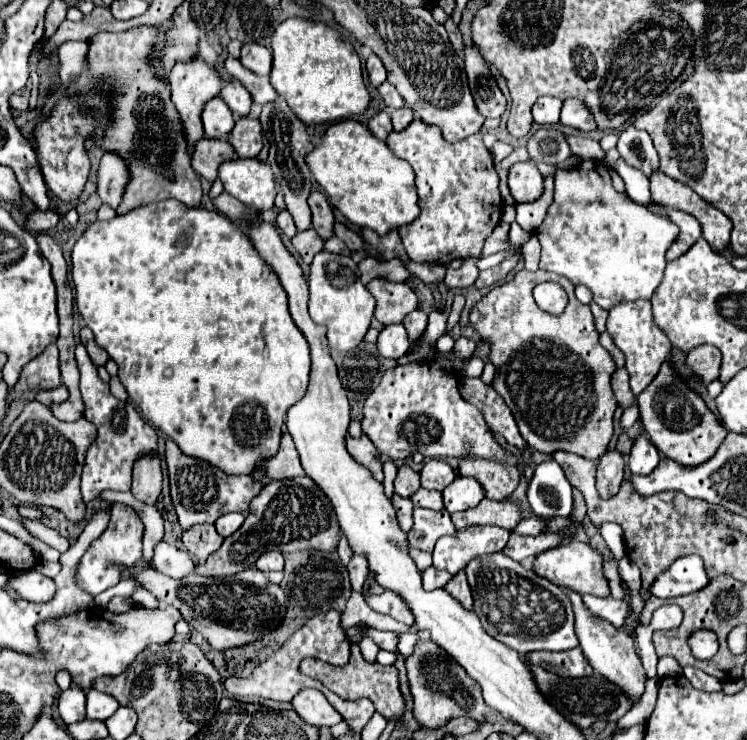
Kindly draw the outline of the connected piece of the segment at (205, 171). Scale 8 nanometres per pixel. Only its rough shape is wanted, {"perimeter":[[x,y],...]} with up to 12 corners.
{"perimeter":[[204,138],[192,152],[192,168],[214,182],[222,162],[234,158],[228,140]]}

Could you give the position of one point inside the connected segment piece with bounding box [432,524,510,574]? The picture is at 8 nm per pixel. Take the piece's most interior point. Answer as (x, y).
(451, 553)

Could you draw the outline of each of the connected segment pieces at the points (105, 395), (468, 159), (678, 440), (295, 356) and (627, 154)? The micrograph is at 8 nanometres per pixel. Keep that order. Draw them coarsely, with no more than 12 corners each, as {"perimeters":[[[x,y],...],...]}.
{"perimeters":[[[76,346],[86,452],[84,504],[130,490],[132,464],[156,450],[156,430],[100,380]],[[414,120],[388,148],[416,174],[414,262],[478,258],[502,216],[482,134]],[[668,360],[638,396],[652,444],[682,466],[728,434]],[[232,220],[96,222],[76,306],[128,398],[230,476],[310,352]],[[622,130],[618,152],[646,176],[660,170],[646,130]]]}

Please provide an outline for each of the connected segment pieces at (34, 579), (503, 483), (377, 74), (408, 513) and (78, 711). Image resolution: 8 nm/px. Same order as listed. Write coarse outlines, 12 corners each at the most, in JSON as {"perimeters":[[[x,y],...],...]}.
{"perimeters":[[[40,572],[10,578],[10,588],[30,602],[54,598],[56,584]],[[460,460],[460,476],[476,478],[486,498],[504,500],[520,472],[492,460]],[[376,54],[366,60],[372,86],[386,80],[386,68]],[[394,494],[392,504],[396,508],[402,530],[412,528],[412,508],[410,500]],[[68,688],[58,698],[66,724],[86,718],[86,694]]]}

